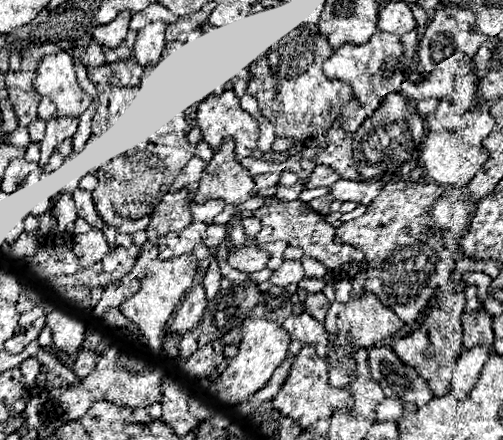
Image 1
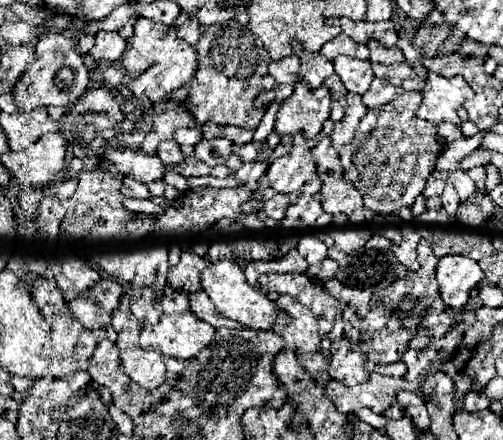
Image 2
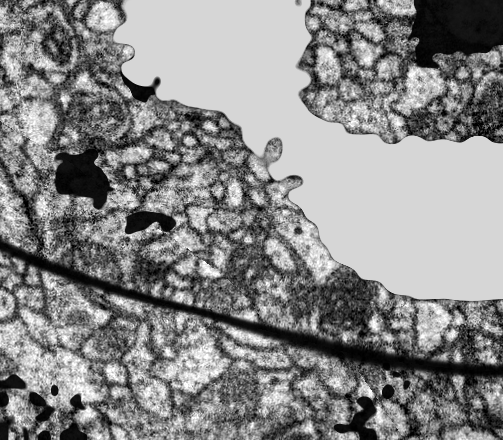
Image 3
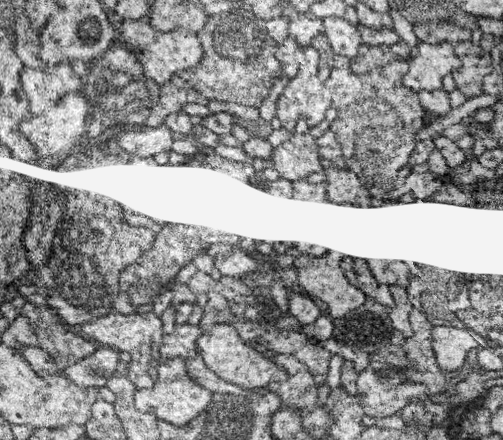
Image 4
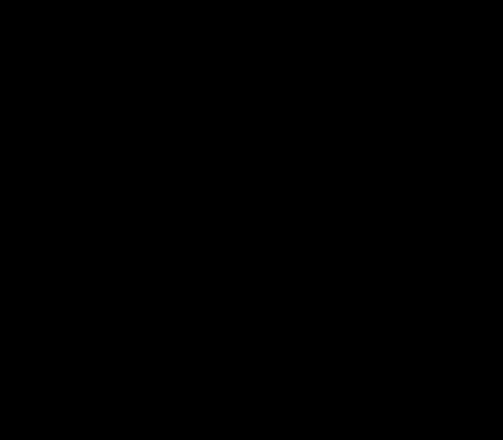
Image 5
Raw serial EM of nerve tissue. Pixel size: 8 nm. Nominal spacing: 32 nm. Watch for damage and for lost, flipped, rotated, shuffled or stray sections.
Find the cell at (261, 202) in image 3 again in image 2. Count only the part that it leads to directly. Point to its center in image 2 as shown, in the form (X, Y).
(276, 206)

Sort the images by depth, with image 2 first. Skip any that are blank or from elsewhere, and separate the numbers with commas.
2, 4, 1, 3

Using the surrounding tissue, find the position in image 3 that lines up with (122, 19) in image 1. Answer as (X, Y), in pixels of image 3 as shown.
(357, 39)

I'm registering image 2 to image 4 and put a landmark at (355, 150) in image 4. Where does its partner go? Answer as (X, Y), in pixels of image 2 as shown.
(352, 156)

